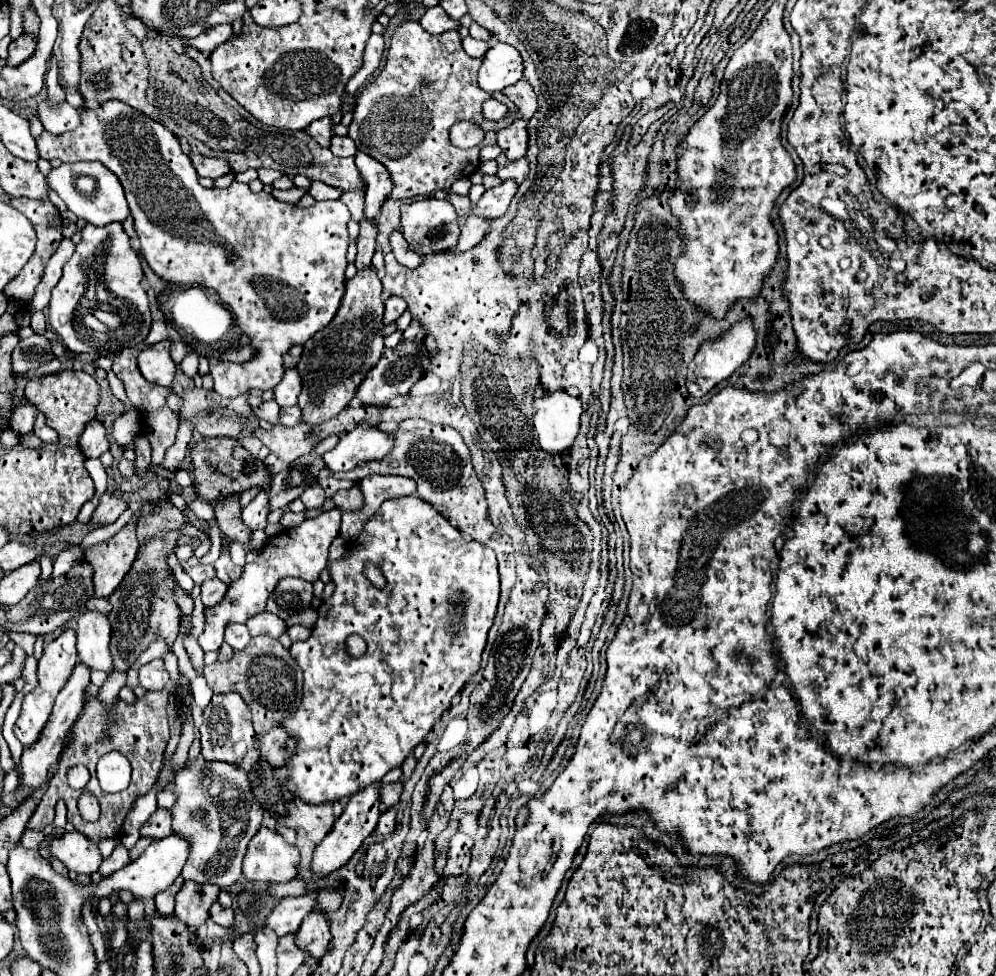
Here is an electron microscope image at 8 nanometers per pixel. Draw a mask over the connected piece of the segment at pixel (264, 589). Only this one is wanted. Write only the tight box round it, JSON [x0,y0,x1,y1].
[198,508,342,652]

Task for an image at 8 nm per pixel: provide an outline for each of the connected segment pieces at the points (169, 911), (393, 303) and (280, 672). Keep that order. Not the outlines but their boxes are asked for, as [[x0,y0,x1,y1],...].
[[154,878,180,916],[384,296,406,324],[204,636,302,736]]

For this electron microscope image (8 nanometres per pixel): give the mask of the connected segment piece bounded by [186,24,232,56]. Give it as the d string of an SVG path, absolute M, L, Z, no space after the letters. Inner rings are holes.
M220 24L220 26L208 28L204 34L196 36L196 38L186 38L186 44L200 50L206 56L210 56L212 50L216 50L220 44L224 44L230 36L232 36L232 24Z

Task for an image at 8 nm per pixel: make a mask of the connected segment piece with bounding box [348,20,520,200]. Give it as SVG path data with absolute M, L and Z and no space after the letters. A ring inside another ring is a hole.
M404 20L396 26L386 64L382 72L360 90L354 120L348 126L348 136L356 142L356 148L376 158L392 174L394 188L388 198L428 196L436 190L448 190L460 178L470 178L480 168L478 152L494 144L492 138L498 130L520 118L512 100L504 98L502 92L488 94L480 90L476 82L478 68L480 60L464 54L458 30L434 36L414 20ZM422 80L426 80L428 86L422 86ZM488 98L498 98L508 106L510 112L504 120L488 122L482 118L482 102ZM462 120L476 124L484 132L484 140L468 150L456 148L450 142L450 128Z

